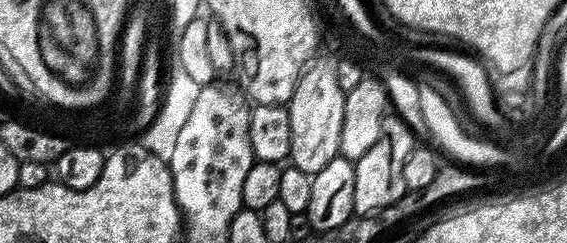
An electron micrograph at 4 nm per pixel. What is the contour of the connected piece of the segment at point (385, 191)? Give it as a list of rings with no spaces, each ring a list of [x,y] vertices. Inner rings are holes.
[[[386,113],[379,140],[355,164],[355,192],[353,193],[354,215],[376,215],[378,211],[395,204],[407,193],[403,184],[403,160],[415,145],[414,131],[409,129],[396,113]]]

